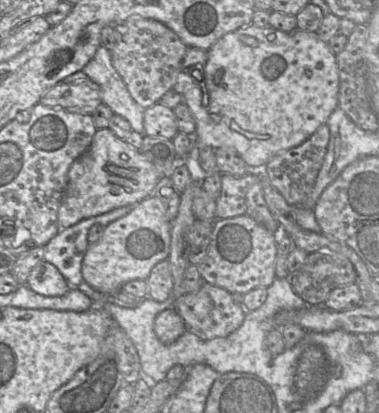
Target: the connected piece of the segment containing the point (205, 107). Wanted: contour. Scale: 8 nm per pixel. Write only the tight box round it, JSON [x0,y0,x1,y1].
[182,24,339,170]

